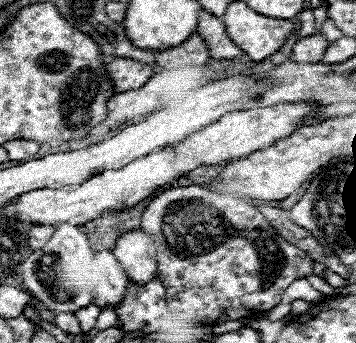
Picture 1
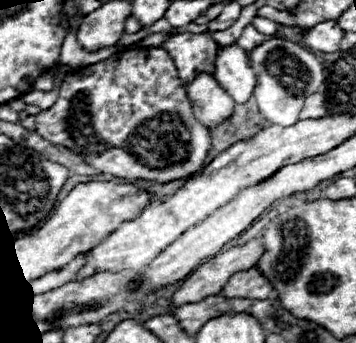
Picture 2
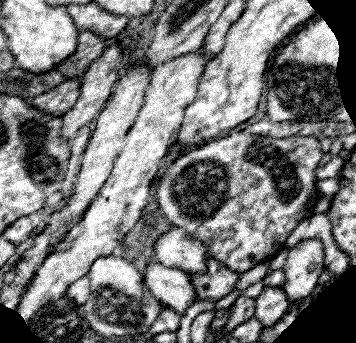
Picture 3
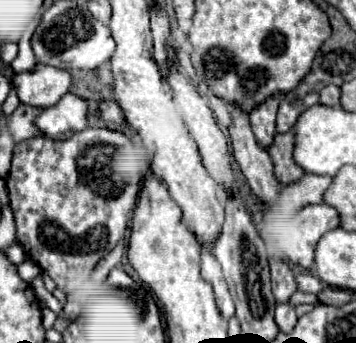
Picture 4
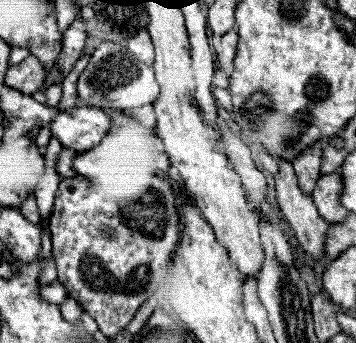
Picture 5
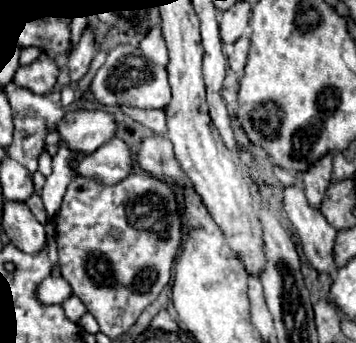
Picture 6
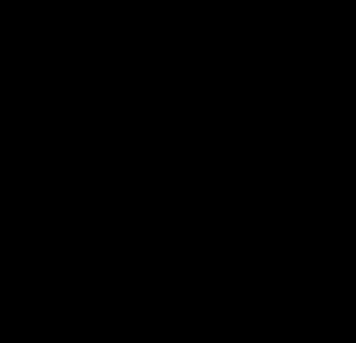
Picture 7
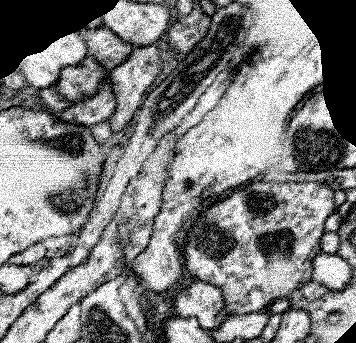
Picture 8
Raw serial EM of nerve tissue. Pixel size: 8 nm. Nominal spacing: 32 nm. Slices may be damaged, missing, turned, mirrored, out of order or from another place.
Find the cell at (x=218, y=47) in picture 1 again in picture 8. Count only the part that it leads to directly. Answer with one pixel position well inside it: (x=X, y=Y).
(x=107, y=47)

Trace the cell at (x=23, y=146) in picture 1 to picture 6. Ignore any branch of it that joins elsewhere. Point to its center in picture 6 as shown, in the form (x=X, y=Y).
(x=238, y=53)

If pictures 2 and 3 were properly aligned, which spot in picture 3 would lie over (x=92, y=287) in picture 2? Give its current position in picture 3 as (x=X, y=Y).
(x=193, y=27)

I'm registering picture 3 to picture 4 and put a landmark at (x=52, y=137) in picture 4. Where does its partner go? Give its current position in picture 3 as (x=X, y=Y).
(x=208, y=250)

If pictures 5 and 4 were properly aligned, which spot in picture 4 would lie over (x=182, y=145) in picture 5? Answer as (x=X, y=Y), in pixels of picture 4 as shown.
(x=138, y=104)

